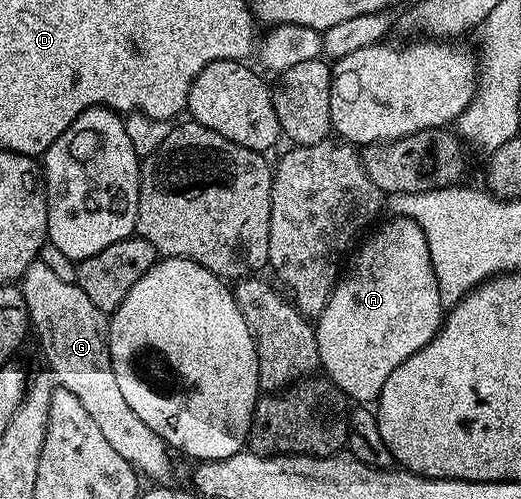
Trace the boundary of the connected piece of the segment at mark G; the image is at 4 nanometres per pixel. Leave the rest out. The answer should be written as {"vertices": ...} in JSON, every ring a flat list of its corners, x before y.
{"vertices":[[36,260,23,273,21,289,27,305,30,329,39,337,39,346,51,365,49,370,54,381,77,396,105,440,109,440,109,445,123,459,129,460,129,464,144,479,167,480,171,474,172,451,161,440,161,436,157,436,157,432,153,432,149,424,140,420,137,412,125,404,125,396,121,388,117,388,117,376,109,356,109,322,97,304,85,296,78,284,59,279,41,260]]}

